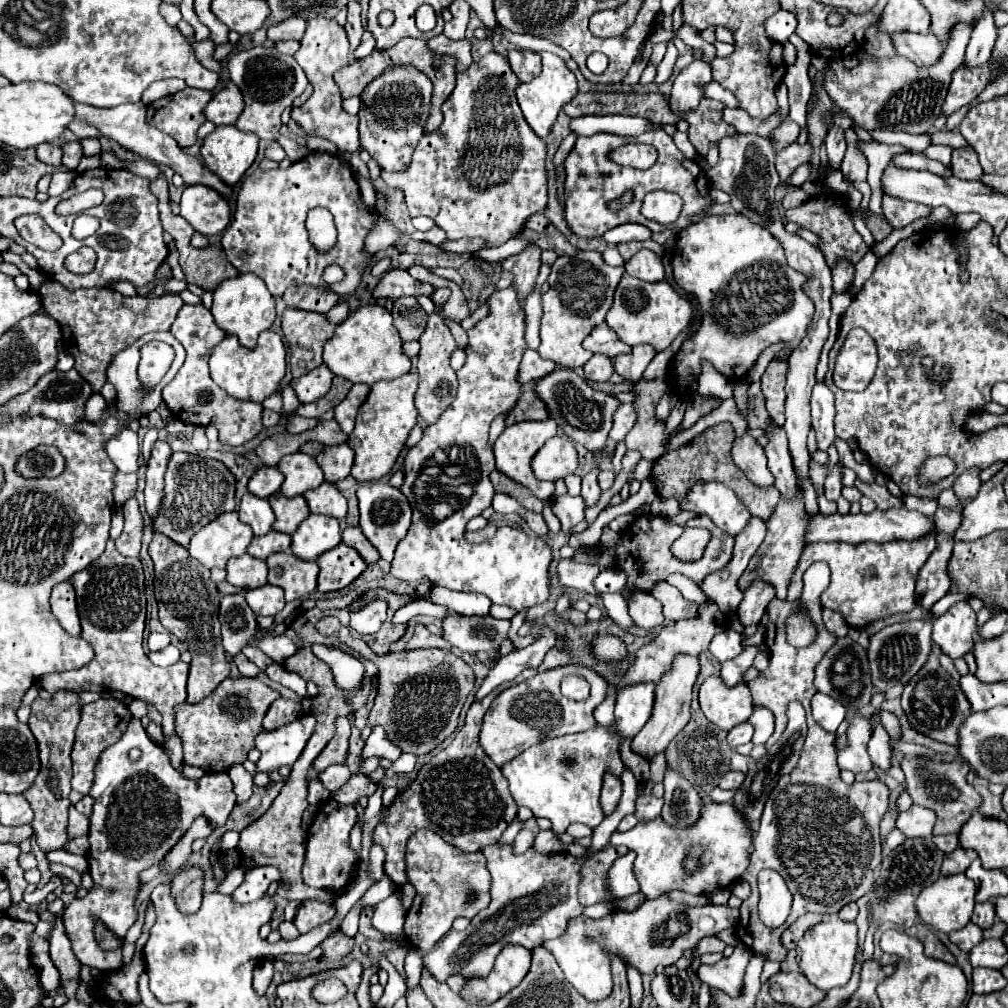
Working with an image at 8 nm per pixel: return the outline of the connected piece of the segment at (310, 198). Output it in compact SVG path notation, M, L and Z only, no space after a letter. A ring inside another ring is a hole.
M317 151L309 153L287 169L257 169L247 175L237 195L233 221L225 229L221 245L229 257L229 263L239 273L257 273L273 297L281 297L291 285L311 285L323 287L337 293L339 299L345 299L357 291L367 265L375 257L365 251L365 237L371 233L377 221L377 209L365 205L359 195L359 185L351 165L341 155ZM313 207L325 207L335 217L339 233L337 245L327 255L317 255L307 239L305 221L307 211ZM333 263L345 269L345 279L341 283L325 283L321 277L323 269Z

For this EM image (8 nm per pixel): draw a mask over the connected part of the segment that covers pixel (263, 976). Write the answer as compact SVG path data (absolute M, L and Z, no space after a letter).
M265 959L263 963L257 965L257 969L253 973L253 989L259 995L265 995L269 983L271 983L271 977L273 977L273 959Z

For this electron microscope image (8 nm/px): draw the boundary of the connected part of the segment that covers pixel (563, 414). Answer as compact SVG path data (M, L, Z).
M557 367L549 375L535 379L533 381L533 391L535 395L545 403L549 417L557 423L557 427L573 441L585 445L591 453L601 453L607 441L613 409L617 409L619 401L603 391L595 391L593 387L587 385L587 381L577 375L571 369Z

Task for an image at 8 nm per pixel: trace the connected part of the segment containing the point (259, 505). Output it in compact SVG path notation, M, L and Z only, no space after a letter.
M245 493L241 499L241 505L239 505L239 519L243 523L251 525L253 533L259 537L259 535L265 535L271 531L275 513L267 499L255 497L253 493Z

